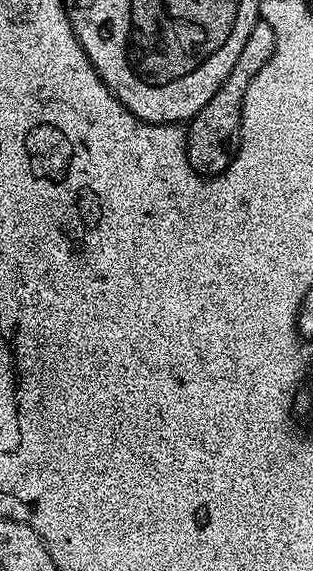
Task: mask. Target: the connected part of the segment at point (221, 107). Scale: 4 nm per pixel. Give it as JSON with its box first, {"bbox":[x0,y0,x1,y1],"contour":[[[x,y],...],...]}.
{"bbox":[187,20,275,176],"contour":[[[257,20],[250,30],[250,38],[246,38],[246,46],[242,46],[242,54],[238,54],[238,62],[234,62],[234,70],[226,74],[226,82],[222,82],[218,94],[214,94],[214,98],[210,98],[210,102],[206,102],[206,106],[202,106],[202,110],[198,110],[198,114],[187,125],[188,161],[199,176],[217,176],[225,172],[235,158],[236,151],[240,149],[244,106],[252,91],[252,83],[258,70],[270,62],[270,54],[274,54],[275,49],[274,30],[270,30],[266,21]]]}

